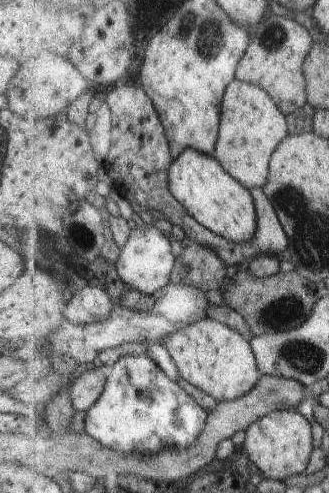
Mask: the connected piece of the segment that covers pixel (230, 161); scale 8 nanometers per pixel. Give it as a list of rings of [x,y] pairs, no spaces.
[[[235,80],[226,93],[224,120],[215,157],[251,190],[265,188],[272,179],[272,161],[277,149],[290,136],[288,114],[268,89],[249,81]]]

